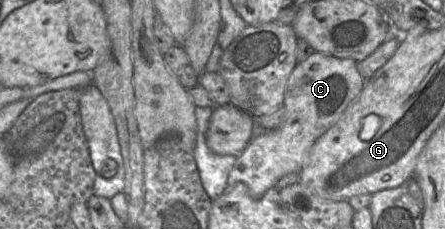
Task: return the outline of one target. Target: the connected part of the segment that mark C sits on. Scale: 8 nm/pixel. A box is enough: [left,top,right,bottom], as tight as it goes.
[227,52,366,199]

